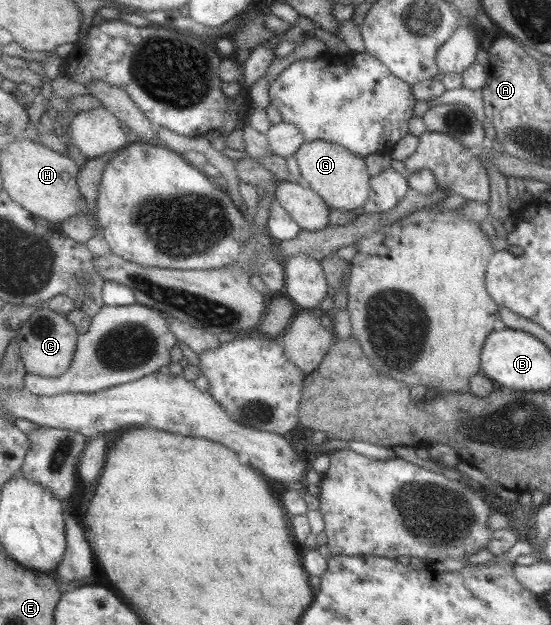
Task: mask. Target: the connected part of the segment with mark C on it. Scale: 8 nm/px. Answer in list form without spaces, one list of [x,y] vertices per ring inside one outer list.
[[[43,306],[33,312],[26,322],[21,324],[16,335],[23,366],[28,373],[40,377],[58,377],[68,369],[72,361],[79,333],[64,315],[51,309]]]

